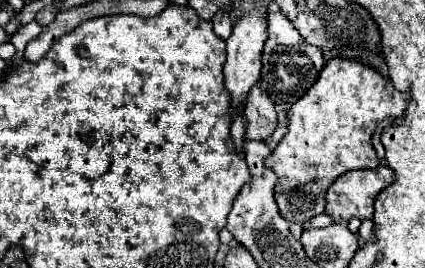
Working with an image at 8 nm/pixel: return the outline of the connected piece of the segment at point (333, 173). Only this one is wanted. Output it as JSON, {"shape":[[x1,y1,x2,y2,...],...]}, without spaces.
{"shape":[[349,59,327,61,315,85,289,109,289,131,273,155,267,157,267,167,271,167,271,171,275,171,279,177,275,185,275,201,279,205,281,217,289,223,305,223,311,217,321,215,325,211,325,193,339,175,351,169,375,169,377,155,371,145,371,135,383,119,399,117,405,111,407,101,407,93,399,93,391,81,383,79,371,67]]}

